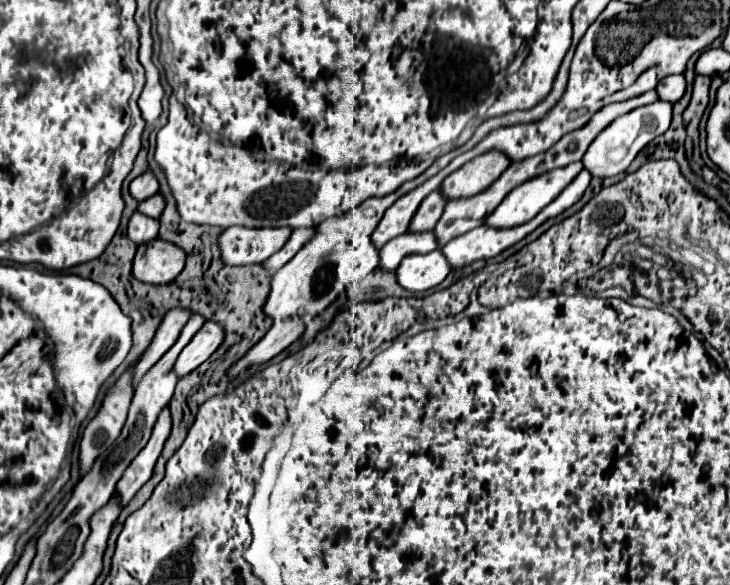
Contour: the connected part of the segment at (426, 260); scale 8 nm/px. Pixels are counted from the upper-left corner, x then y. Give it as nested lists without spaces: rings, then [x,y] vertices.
[[[441,250],[419,254],[419,256],[407,256],[403,264],[399,264],[395,276],[401,288],[409,292],[425,292],[435,288],[445,280],[445,276],[451,272],[445,256]]]

